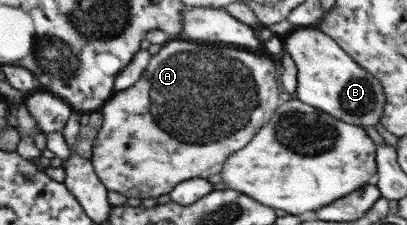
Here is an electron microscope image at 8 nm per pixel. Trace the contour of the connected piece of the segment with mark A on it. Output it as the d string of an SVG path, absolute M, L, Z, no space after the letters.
M173 38L162 44L158 52L150 56L138 80L132 86L114 92L99 110L102 122L92 141L89 161L97 180L108 191L118 192L126 199L168 195L173 186L183 180L205 179L210 174L218 174L228 154L244 148L252 134L270 120L280 103L274 78L276 70L270 60L256 56L250 50L223 44L192 44L176 40L179 39Z

